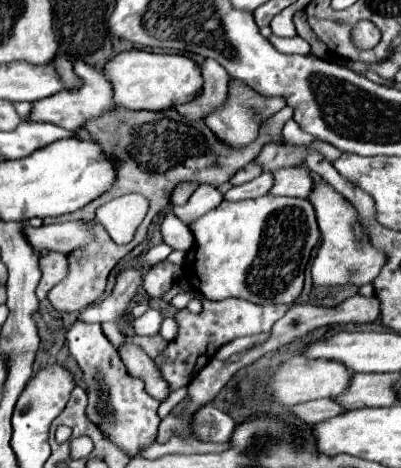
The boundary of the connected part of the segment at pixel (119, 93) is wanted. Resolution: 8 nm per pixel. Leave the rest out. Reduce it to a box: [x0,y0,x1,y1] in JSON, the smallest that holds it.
[104,50,204,110]

